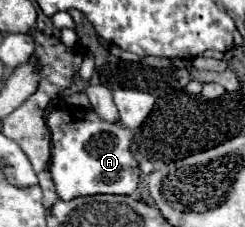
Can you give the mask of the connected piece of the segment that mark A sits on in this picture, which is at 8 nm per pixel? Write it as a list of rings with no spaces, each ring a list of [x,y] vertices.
[[[53,108],[45,118],[51,130],[51,176],[61,200],[93,194],[133,194],[139,184],[139,162],[131,150],[133,132],[117,122],[107,122],[95,110]]]

